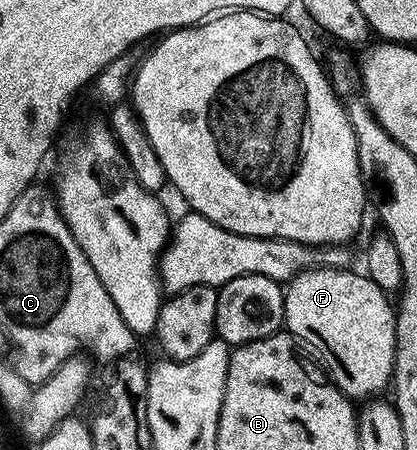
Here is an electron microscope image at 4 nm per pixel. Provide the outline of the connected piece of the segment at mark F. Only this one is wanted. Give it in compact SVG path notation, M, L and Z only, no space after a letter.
M318 267L295 275L284 286L283 325L298 341L306 346L314 345L333 357L326 363L324 372L339 392L350 399L373 399L384 394L381 392L390 388L393 379L393 360L397 350L395 305L390 294L382 291L364 272L352 273L351 270L349 267Z

